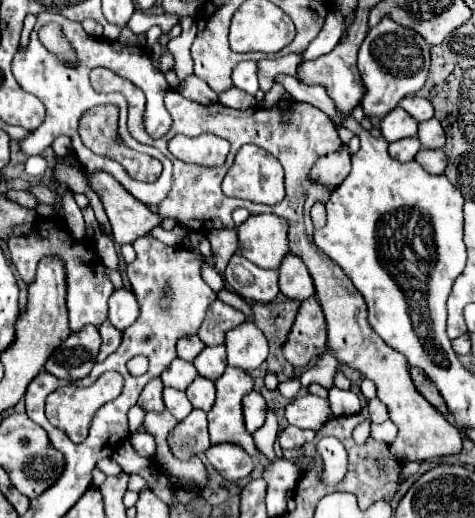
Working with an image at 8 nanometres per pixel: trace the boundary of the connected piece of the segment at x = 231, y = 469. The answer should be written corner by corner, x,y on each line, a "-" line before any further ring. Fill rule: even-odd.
215,444
207,450
209,462
215,466
215,470
227,478
227,480
241,480
247,478
253,470
253,460
245,450
233,446
233,444

